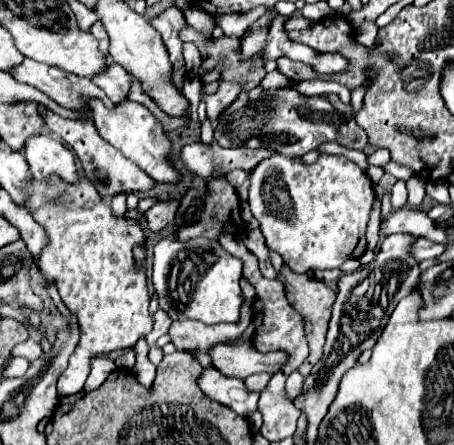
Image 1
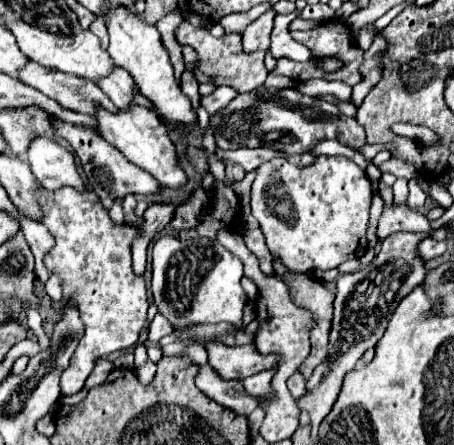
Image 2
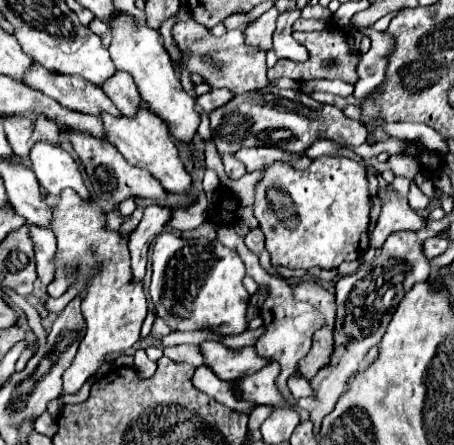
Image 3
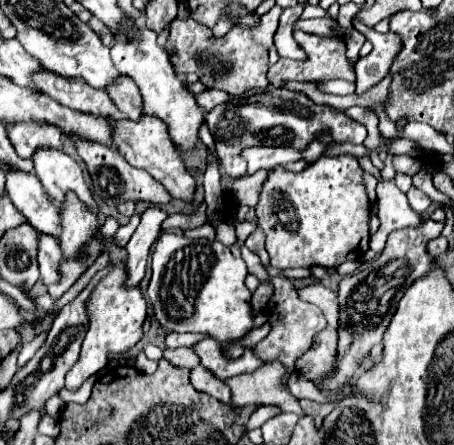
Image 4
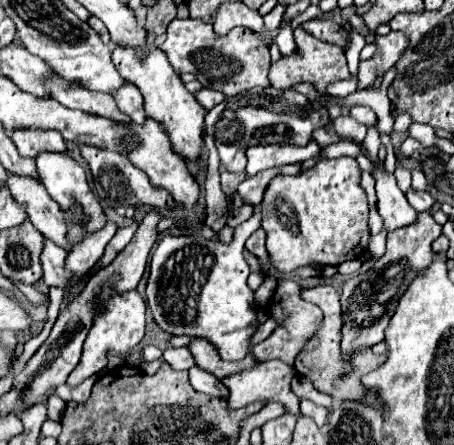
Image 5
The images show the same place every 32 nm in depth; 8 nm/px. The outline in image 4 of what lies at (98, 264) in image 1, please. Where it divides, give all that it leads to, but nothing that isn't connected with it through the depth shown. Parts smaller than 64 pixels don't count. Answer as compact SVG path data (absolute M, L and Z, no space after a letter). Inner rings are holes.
M68 196L68 204L58 204L62 218L62 252L64 258L76 254L96 232L96 216L80 204L74 196ZM112 240L104 246L104 252L110 252L112 264L116 266L110 270L110 274L100 280L100 284L94 288L86 308L90 316L90 328L82 344L80 360L74 364L74 368L66 376L66 388L76 390L86 378L98 374L106 366L106 358L110 352L114 354L124 354L132 346L136 346L142 338L142 328L144 328L144 318L146 318L146 298L142 296L140 288L124 288L124 248L116 248Z

